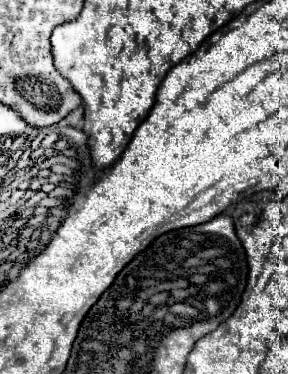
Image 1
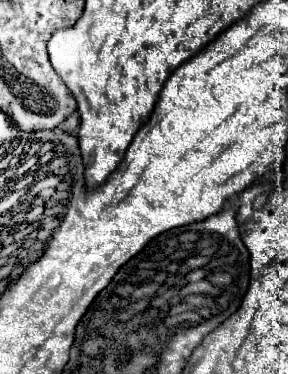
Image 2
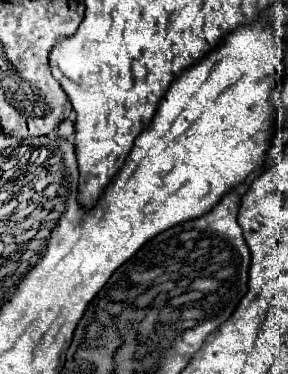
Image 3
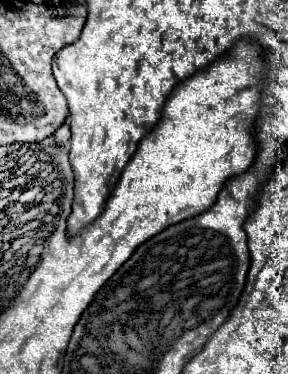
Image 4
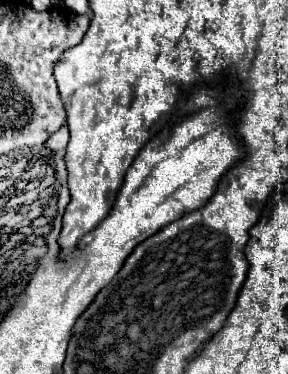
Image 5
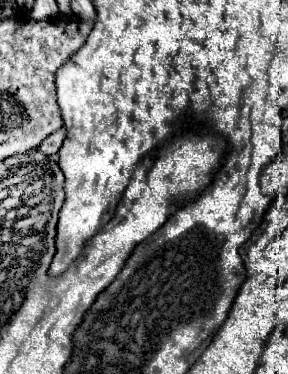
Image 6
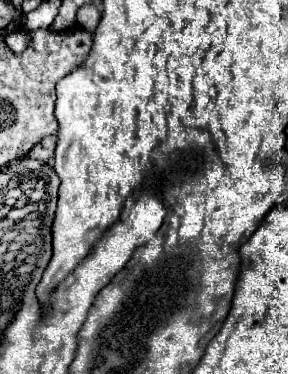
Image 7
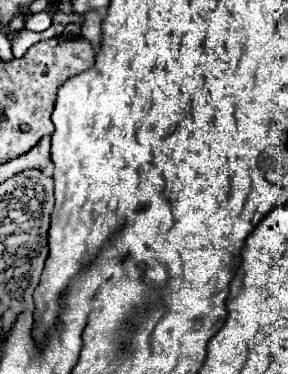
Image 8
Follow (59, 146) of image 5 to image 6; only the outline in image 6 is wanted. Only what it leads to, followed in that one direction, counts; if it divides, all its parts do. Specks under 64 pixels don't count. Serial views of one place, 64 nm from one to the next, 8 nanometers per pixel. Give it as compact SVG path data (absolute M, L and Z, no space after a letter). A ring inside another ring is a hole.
M60 128L60 130L54 132L54 134L50 134L36 150L38 150L38 152L44 152L44 156L54 156L54 154L60 150L62 140L64 140L64 128Z

